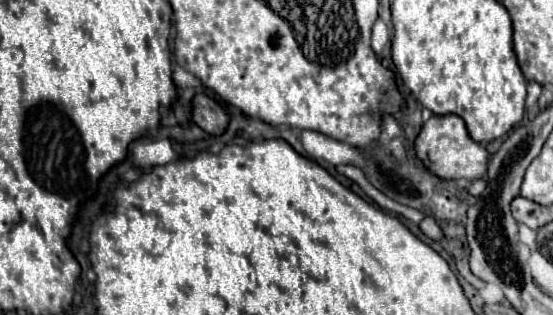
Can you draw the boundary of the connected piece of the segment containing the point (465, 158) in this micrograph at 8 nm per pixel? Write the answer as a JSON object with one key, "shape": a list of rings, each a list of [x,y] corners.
{"shape":[[[443,115],[443,117],[431,117],[423,123],[417,139],[415,139],[415,153],[417,159],[429,169],[431,175],[439,179],[479,179],[485,175],[487,169],[487,151],[483,145],[475,143],[461,117],[457,115]]]}

